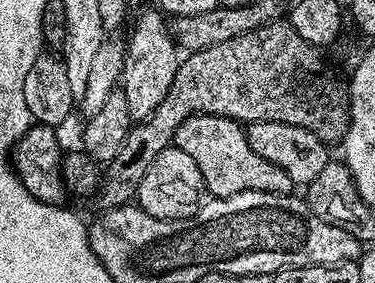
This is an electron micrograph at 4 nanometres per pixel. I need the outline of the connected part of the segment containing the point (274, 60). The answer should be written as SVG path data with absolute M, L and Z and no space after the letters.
M285 20L264 24L247 34L239 34L239 38L227 38L227 42L219 42L219 46L207 46L207 50L188 53L177 65L175 82L171 82L167 98L163 98L163 102L155 106L146 120L130 127L120 157L106 167L109 168L106 172L104 169L95 192L98 209L124 208L136 201L139 182L143 182L147 166L151 166L151 162L155 162L155 158L163 154L163 150L170 148L175 130L179 130L181 123L189 116L215 114L242 122L283 122L291 126L303 126L303 130L311 130L311 134L315 134L315 138L319 138L327 146L340 145L349 125L349 89L346 81L340 80L336 70L325 61L325 55L322 49L314 48L312 44L299 38L299 34L295 34L295 30Z

